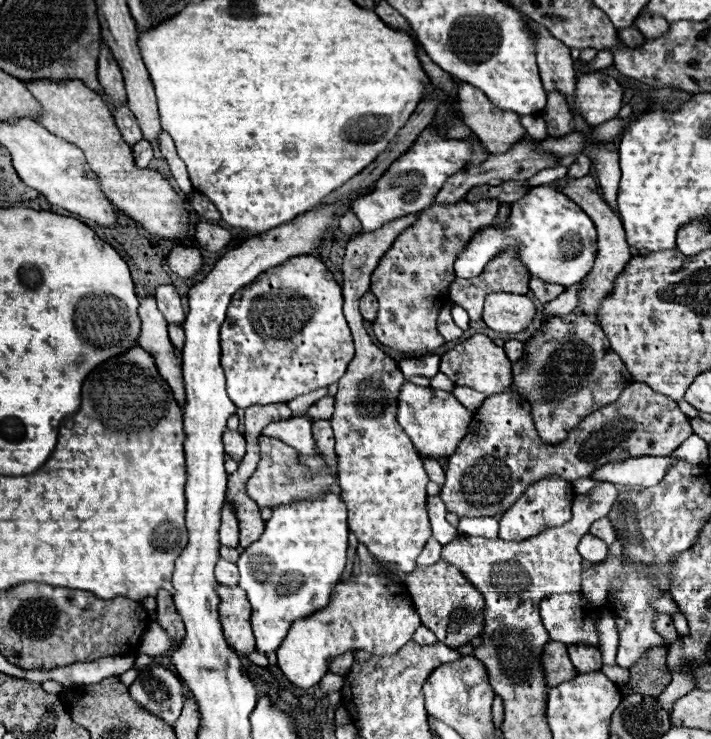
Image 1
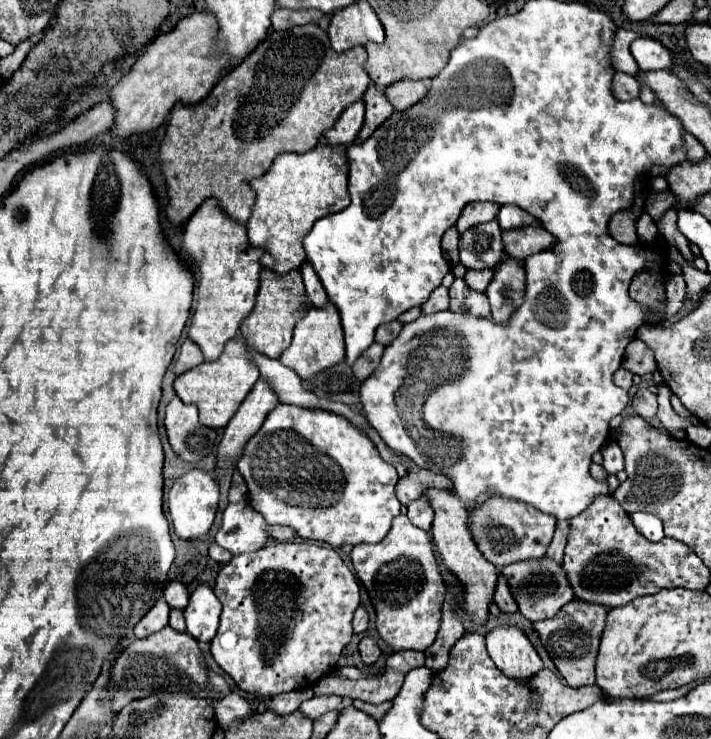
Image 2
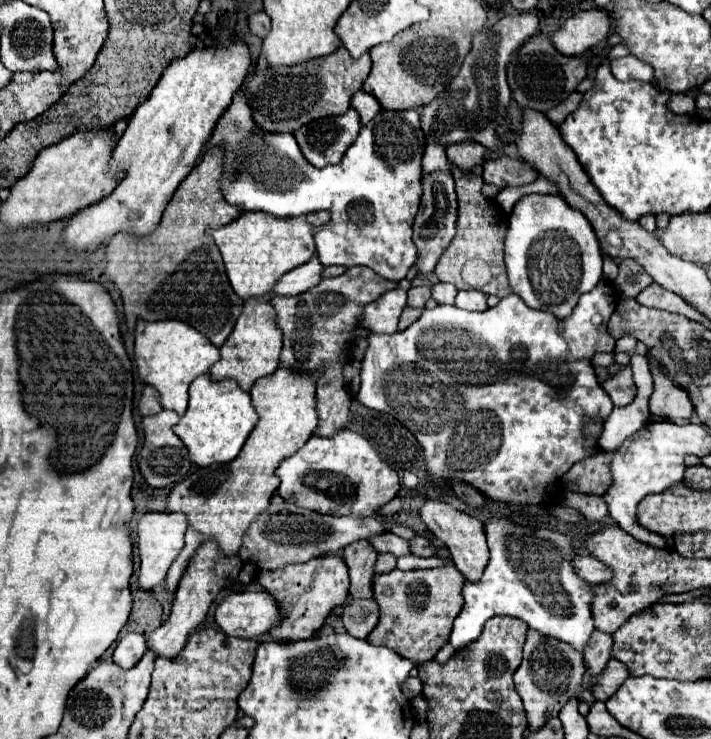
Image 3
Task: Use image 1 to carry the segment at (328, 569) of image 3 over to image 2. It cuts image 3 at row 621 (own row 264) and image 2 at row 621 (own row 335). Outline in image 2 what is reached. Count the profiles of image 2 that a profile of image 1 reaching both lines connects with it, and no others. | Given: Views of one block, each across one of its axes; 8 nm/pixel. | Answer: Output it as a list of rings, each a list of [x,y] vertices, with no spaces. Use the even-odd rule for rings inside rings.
[[[308,540],[272,542],[262,550],[234,556],[220,570],[214,594],[224,610],[218,634],[212,640],[212,656],[240,690],[262,696],[312,688],[322,676],[332,674],[344,646],[354,634],[352,616],[360,606],[360,586],[340,554]]]

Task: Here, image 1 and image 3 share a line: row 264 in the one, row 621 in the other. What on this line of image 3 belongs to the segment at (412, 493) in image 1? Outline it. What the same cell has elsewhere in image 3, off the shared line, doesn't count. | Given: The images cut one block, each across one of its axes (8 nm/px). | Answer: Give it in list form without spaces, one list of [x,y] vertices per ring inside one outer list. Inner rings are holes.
[[[352,598],[342,612],[344,628],[354,638],[366,638],[378,622],[378,604],[370,598]]]

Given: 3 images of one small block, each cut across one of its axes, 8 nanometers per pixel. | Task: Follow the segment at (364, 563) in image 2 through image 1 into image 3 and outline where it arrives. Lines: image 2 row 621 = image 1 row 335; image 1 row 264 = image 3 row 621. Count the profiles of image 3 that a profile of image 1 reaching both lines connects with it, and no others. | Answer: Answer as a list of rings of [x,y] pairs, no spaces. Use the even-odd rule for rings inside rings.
[[[448,562],[448,566],[444,568],[434,568],[434,570],[408,570],[402,572],[398,568],[390,570],[388,574],[374,574],[374,600],[380,608],[380,618],[378,618],[378,626],[368,634],[368,642],[370,644],[378,644],[378,646],[386,646],[390,650],[394,650],[396,654],[414,660],[416,664],[424,664],[428,660],[432,660],[436,656],[436,652],[448,642],[450,632],[452,632],[452,622],[458,616],[458,612],[462,610],[464,598],[460,594],[462,586],[464,586],[464,576],[456,570],[456,566],[452,562]]]

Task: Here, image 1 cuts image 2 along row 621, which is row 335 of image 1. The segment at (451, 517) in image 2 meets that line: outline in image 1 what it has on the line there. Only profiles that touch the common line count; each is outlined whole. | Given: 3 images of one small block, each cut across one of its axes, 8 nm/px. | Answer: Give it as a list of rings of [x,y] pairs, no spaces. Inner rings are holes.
[[[474,334],[468,340],[460,342],[456,348],[448,350],[440,360],[440,372],[446,374],[456,386],[468,386],[486,396],[504,392],[512,382],[512,362],[504,354],[504,350],[484,334]]]

